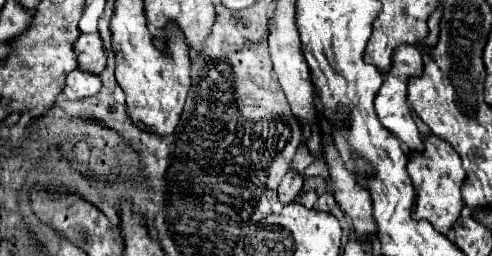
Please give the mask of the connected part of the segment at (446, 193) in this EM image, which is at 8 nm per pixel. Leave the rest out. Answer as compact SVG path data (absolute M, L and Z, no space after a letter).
M426 134L424 150L408 154L406 170L408 170L414 190L416 190L416 206L414 206L412 216L416 220L422 220L422 218L428 220L438 232L446 234L458 220L460 210L464 208L464 200L460 194L460 186L464 182L464 168L462 168L462 160L460 160L458 152L452 150L446 140Z

